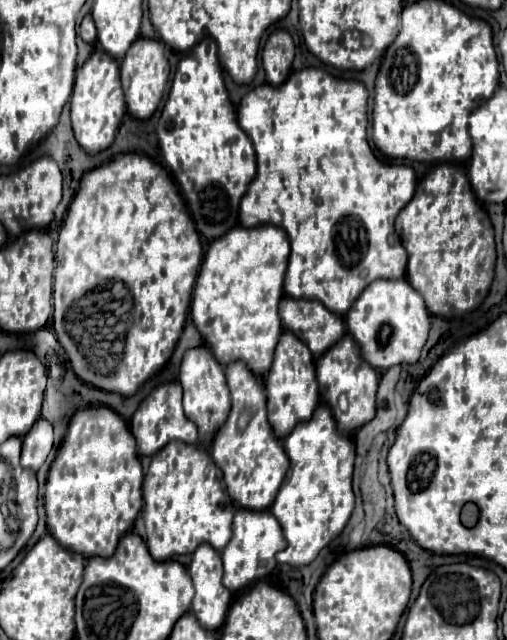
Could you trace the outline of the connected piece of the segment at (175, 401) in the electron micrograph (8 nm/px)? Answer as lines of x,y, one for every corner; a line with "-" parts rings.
169,382
169,384
161,384
159,388
155,388
141,404
139,410
133,414
131,418
131,434
137,440
137,450
143,456
153,456
155,452
159,452
167,442
171,440
181,440
187,444
197,444
199,432
197,426
185,418
183,414
183,406
181,406
181,398
183,398
183,390
179,386
179,382

